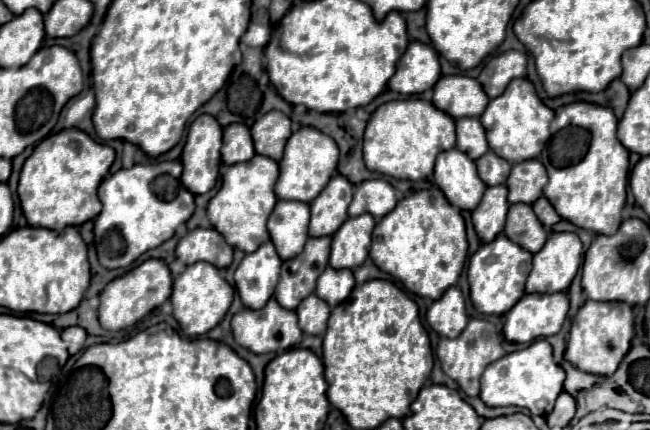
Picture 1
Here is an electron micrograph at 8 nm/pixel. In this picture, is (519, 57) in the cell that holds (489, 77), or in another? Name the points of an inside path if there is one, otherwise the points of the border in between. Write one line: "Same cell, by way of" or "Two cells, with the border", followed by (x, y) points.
Same cell, by way of (498, 64)

